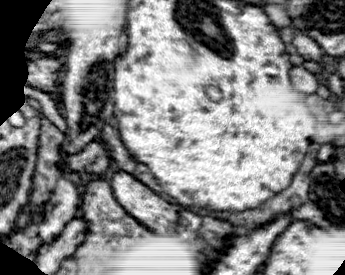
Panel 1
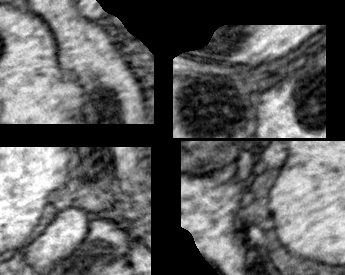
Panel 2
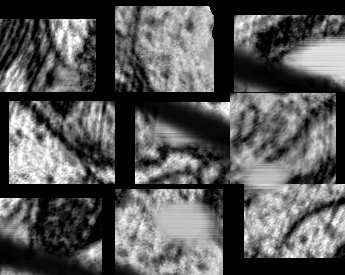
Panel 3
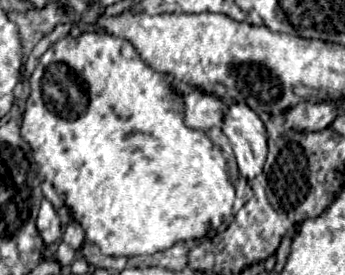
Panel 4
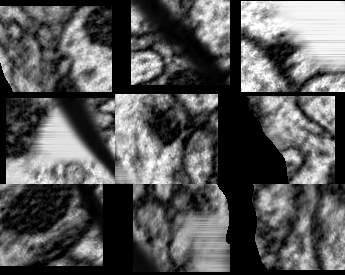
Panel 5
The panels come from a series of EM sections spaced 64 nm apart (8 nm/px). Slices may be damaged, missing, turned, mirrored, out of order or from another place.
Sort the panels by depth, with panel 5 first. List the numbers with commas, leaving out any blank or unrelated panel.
5, 4, 3, 2, 1

